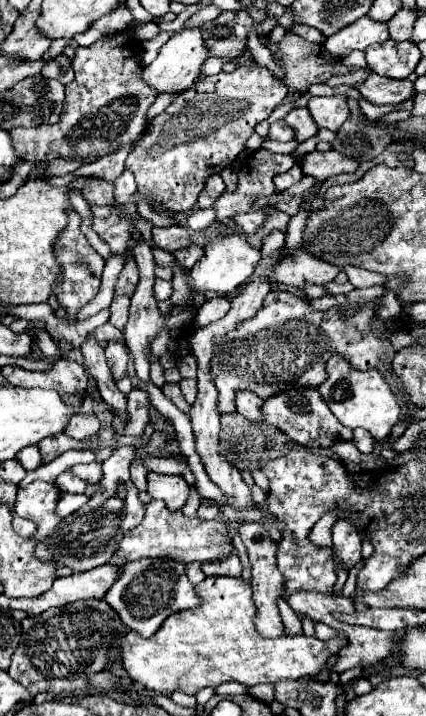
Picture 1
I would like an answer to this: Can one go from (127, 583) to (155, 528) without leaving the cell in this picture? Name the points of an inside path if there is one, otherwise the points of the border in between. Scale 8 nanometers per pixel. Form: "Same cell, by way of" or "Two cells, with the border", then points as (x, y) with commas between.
Two cells, with the border (127, 562), (138, 561), (139, 559), (144, 558), (165, 558), (172, 559), (176, 562), (181, 562), (185, 564)

